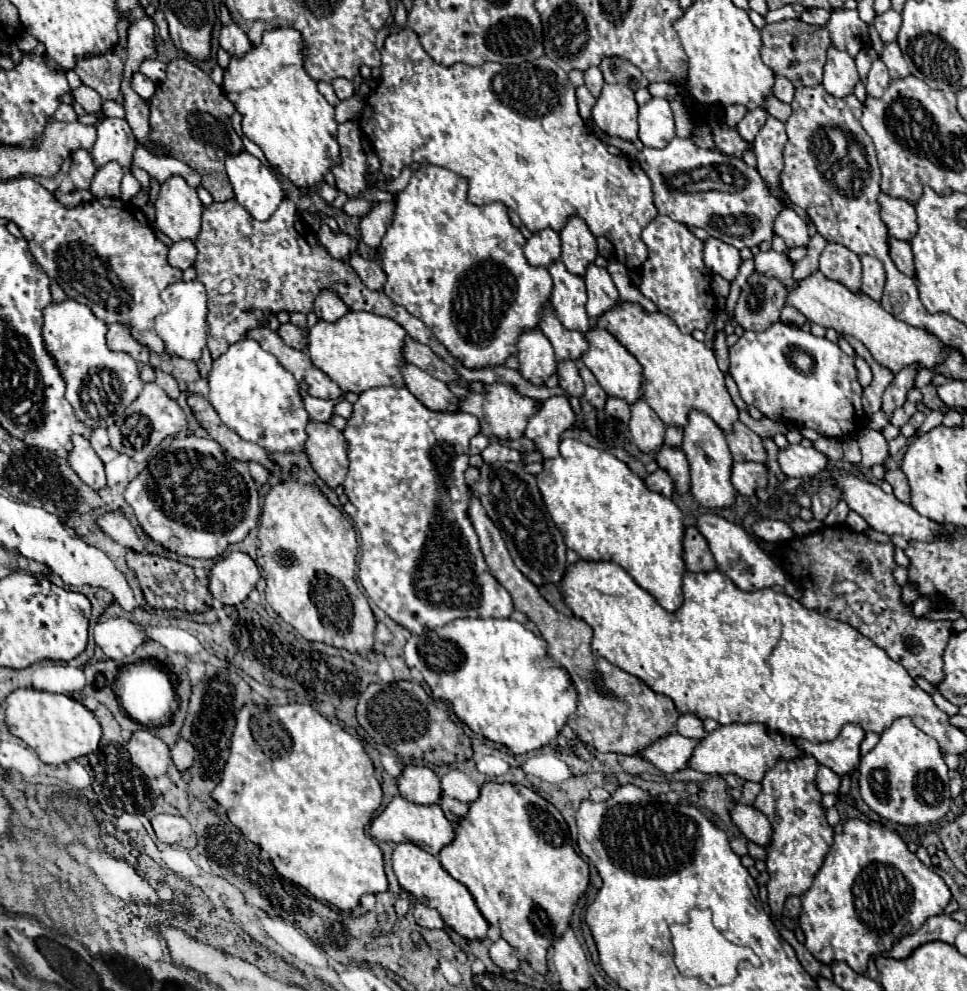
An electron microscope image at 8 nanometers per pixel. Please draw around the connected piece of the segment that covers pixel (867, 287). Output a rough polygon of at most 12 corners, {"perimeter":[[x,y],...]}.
{"perimeter":[[861,256],[861,290],[879,302],[885,268],[877,258]]}

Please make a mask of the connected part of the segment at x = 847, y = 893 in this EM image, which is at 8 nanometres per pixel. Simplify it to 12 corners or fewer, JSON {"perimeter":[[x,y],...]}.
{"perimeter":[[845,822],[805,946],[865,974],[951,892],[895,830]]}

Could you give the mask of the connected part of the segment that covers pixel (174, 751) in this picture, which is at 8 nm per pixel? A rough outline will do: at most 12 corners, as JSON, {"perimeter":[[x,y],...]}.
{"perimeter":[[179,738],[171,748],[177,770],[193,764],[195,748],[189,740]]}

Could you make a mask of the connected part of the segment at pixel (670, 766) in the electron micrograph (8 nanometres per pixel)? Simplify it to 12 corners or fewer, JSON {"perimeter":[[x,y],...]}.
{"perimeter":[[671,734],[639,756],[663,774],[689,766],[699,740]]}

